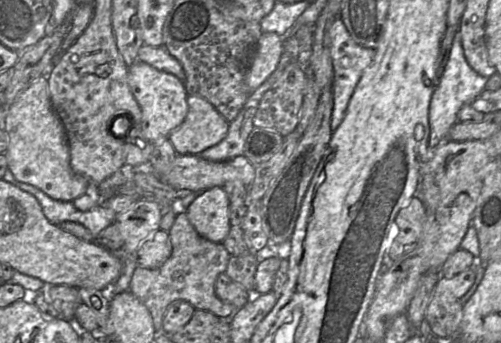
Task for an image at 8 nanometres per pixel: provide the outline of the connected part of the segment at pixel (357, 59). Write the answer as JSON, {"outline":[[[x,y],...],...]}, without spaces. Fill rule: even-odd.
{"outline":[[[336,18],[332,24],[329,37],[333,65],[331,85],[334,99],[331,117],[331,131],[333,133],[344,119],[355,87],[363,72],[373,61],[376,50],[358,45],[340,18]]]}

